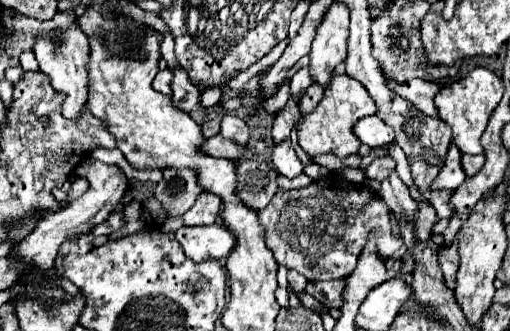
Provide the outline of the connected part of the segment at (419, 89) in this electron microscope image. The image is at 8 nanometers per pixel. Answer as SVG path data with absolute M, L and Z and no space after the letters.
M386 78L386 82L388 82L388 86L394 88L402 98L410 100L416 110L420 110L420 112L426 114L426 116L438 118L438 108L436 108L436 104L434 104L434 98L436 98L436 94L444 88L442 84L430 82L430 80L420 80L420 78L418 78L418 80L408 80L408 82L404 82L404 84L396 84L396 82L392 82L392 80L388 80L388 78Z

